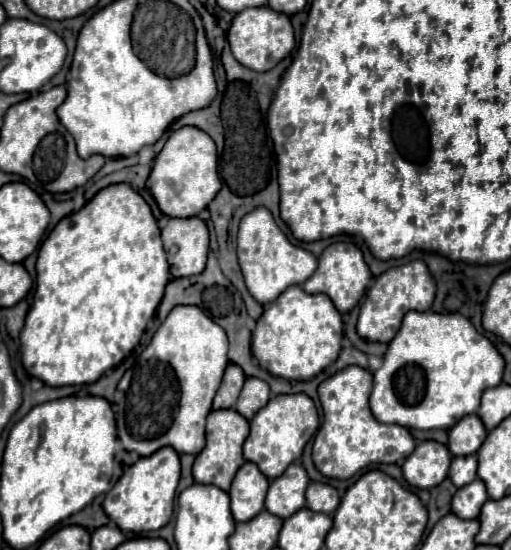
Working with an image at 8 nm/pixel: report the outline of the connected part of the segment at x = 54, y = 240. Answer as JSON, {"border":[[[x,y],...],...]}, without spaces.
{"border":[[[111,184],[103,190],[99,190],[81,210],[65,216],[59,220],[59,224],[49,232],[49,236],[45,238],[45,242],[39,248],[39,258],[37,258],[37,288],[33,294],[33,304],[31,310],[27,314],[23,332],[21,332],[21,354],[23,354],[23,366],[25,370],[43,380],[49,386],[67,386],[67,384],[91,384],[95,380],[99,380],[99,376],[117,366],[139,342],[147,322],[153,318],[161,298],[163,298],[163,290],[167,286],[167,282],[171,280],[169,274],[169,264],[167,264],[167,256],[163,250],[163,242],[161,242],[161,232],[157,226],[157,220],[149,208],[149,204],[139,196],[139,192],[135,192],[129,184]]]}

